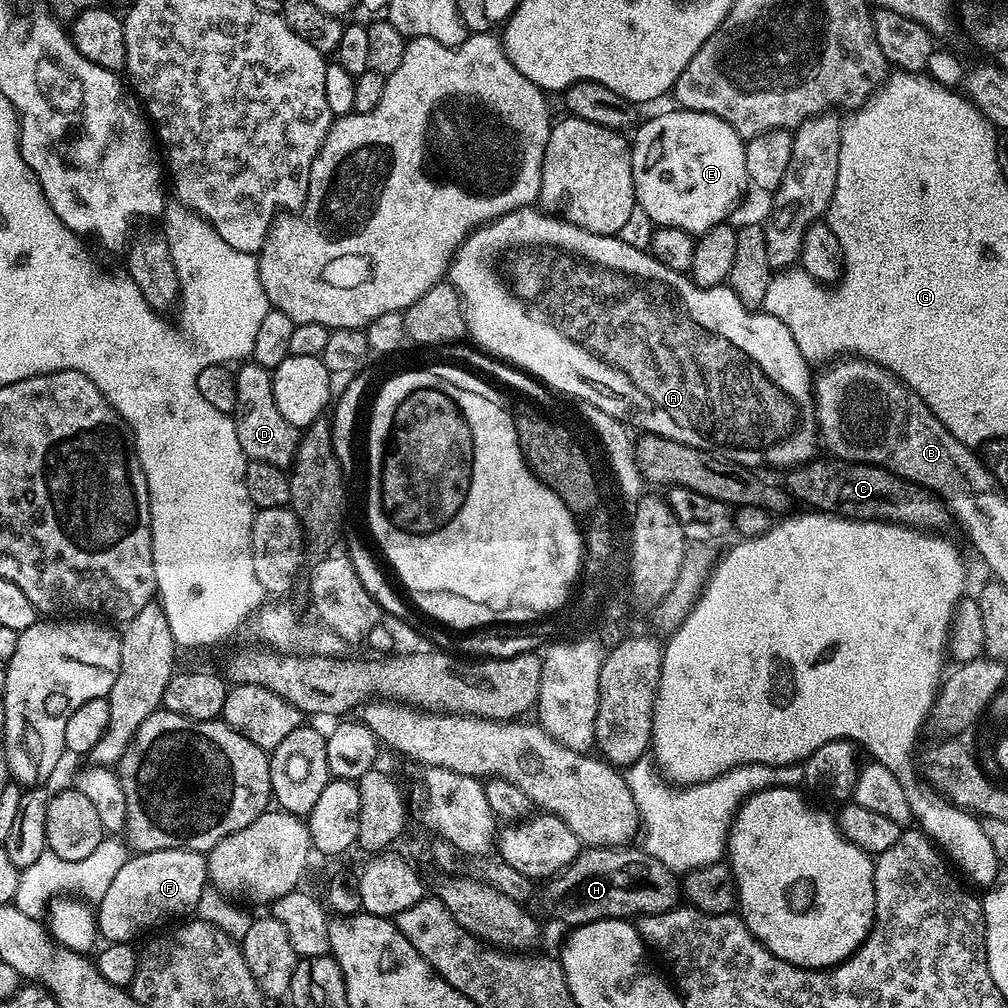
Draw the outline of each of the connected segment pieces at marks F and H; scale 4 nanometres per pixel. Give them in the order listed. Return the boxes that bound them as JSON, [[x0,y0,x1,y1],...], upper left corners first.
[[95,848,210,944],[540,846,681,926]]

